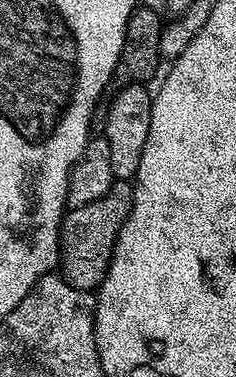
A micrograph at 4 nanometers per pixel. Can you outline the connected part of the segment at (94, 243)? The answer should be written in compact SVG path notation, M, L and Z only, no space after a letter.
M117 179L113 182L110 193L103 199L95 199L95 203L87 203L87 207L69 209L61 219L61 255L59 258L59 273L71 287L96 291L101 288L103 279L109 270L113 258L113 248L117 246L117 236L121 225L129 217L133 206L133 187L128 180Z

